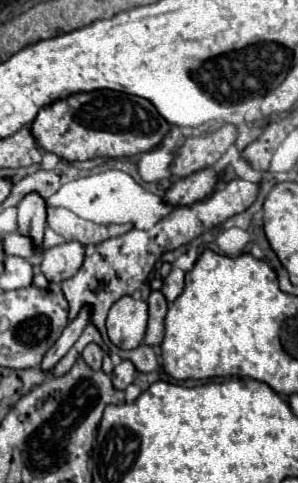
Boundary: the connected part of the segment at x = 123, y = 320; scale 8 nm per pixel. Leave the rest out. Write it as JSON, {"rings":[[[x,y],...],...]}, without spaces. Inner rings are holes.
{"rings":[[[121,297],[109,311],[107,335],[119,349],[135,349],[143,343],[147,329],[147,303],[133,297]]]}

